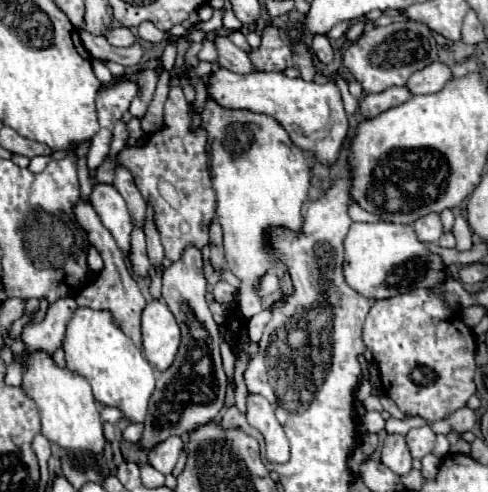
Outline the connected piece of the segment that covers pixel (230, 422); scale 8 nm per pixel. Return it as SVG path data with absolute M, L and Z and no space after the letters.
M233 404L233 406L229 406L229 408L225 410L225 414L223 414L223 418L221 418L221 424L223 424L223 428L241 428L243 432L247 432L247 434L255 436L255 438L259 440L259 444L261 444L261 452L263 452L263 436L261 436L253 426L249 426L249 424L247 424L245 414L243 414L243 412L239 412L235 404Z

